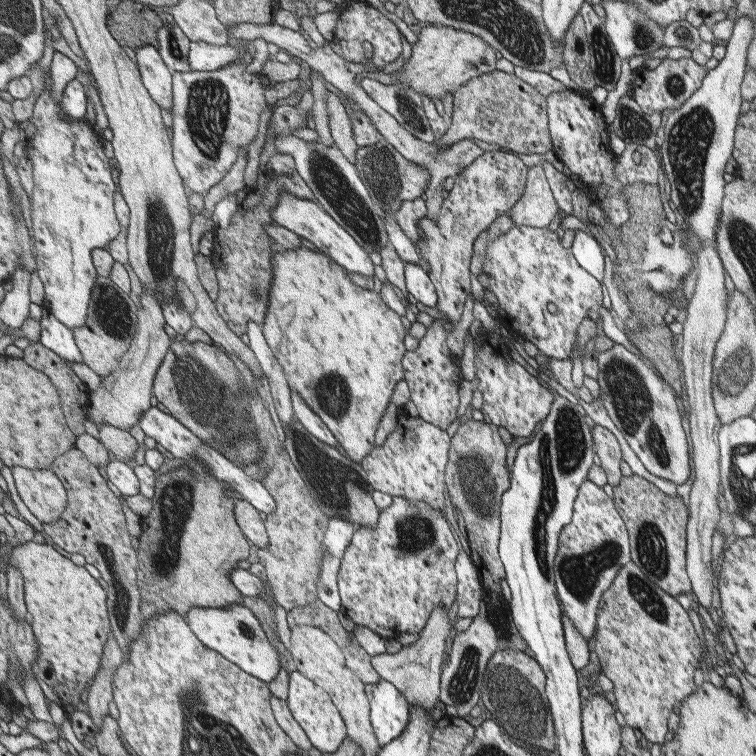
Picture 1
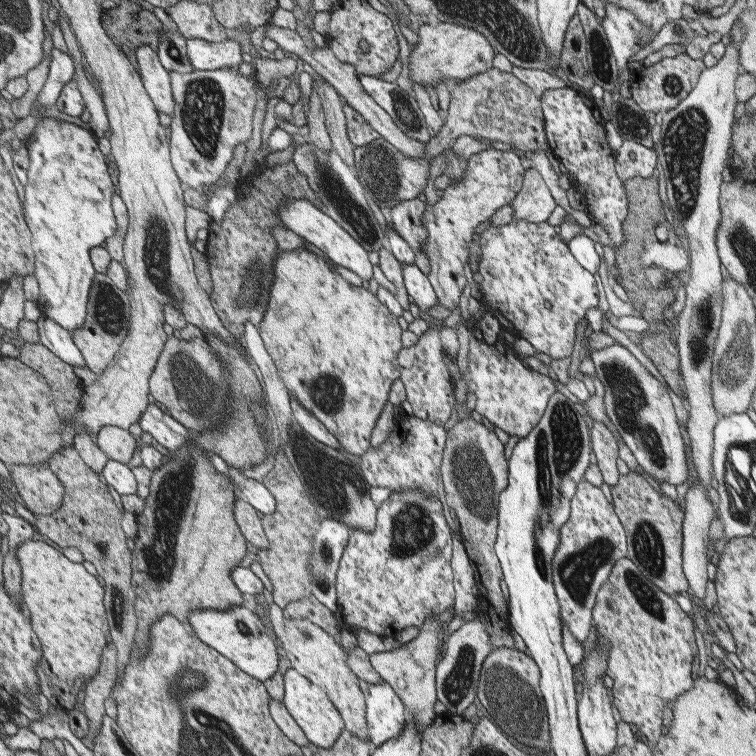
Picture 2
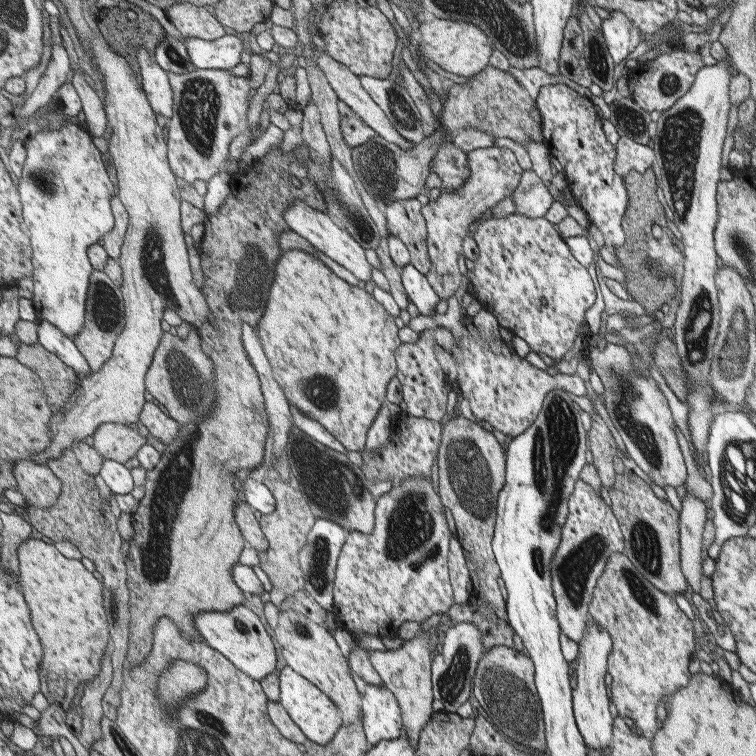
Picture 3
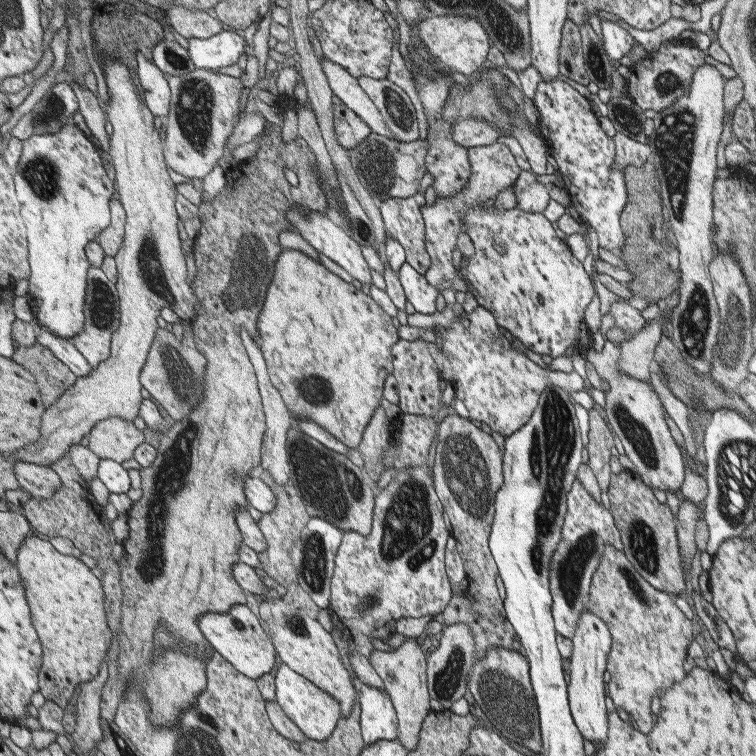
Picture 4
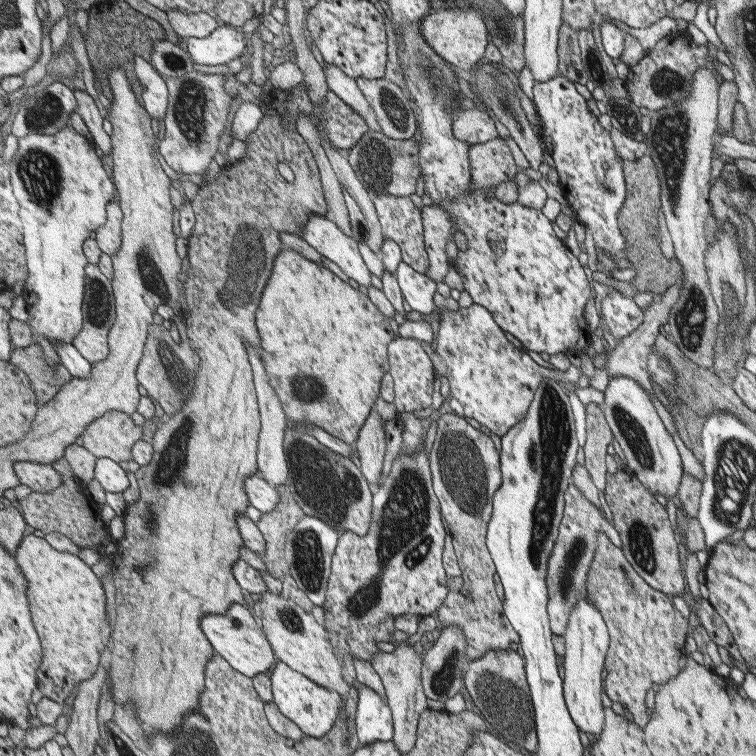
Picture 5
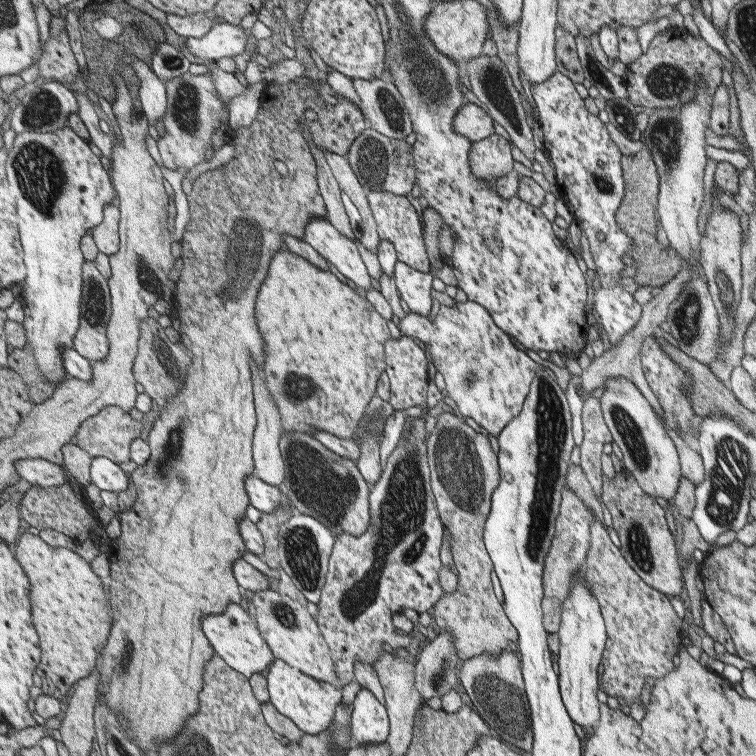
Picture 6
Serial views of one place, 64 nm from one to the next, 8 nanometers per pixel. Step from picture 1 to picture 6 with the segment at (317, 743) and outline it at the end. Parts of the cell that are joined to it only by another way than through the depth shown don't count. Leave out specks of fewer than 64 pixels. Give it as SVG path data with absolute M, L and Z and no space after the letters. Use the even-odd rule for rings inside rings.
M277 658L269 667L267 680L269 682L269 694L271 694L270 701L281 714L294 720L303 732L319 734L329 729L333 724L335 711L343 700L341 687L311 677L311 675L305 674L302 670Z

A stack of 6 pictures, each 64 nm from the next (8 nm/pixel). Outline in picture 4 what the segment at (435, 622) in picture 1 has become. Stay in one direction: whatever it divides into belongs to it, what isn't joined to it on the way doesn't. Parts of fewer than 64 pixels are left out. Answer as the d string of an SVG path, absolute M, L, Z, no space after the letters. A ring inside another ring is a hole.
M407 638L402 645L391 652L373 650L368 656L368 661L373 670L380 676L384 692L387 692L395 716L397 716L397 736L399 744L407 750L413 750L417 746L419 729L423 723L423 717L429 712L429 692L425 684L425 663L427 660L420 645L415 638Z

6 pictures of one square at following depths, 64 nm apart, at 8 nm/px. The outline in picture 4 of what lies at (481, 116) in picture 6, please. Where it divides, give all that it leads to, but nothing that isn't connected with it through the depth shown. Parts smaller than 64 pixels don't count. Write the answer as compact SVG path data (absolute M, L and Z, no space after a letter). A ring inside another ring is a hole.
M481 117L459 119L459 121L453 123L451 129L453 130L453 139L455 142L467 149L472 146L492 144L501 135L499 130L491 127Z

